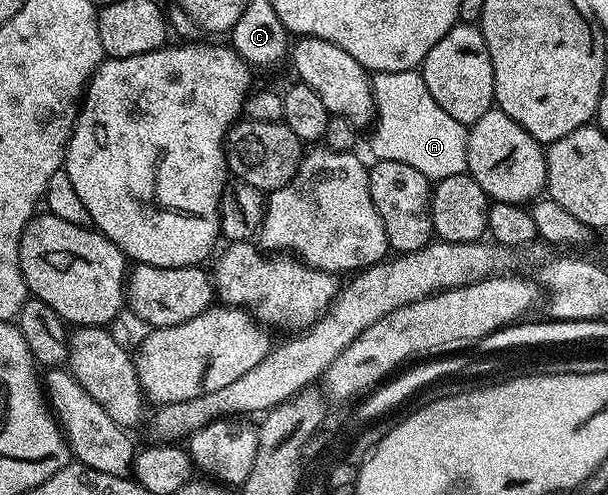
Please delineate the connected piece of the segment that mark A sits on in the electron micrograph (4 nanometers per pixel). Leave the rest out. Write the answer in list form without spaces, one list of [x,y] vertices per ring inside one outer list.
[[[418,70],[374,74],[370,80],[370,90],[374,94],[374,135],[370,138],[370,150],[375,159],[400,160],[400,164],[408,164],[416,168],[416,172],[424,172],[424,176],[431,180],[467,173],[467,127],[462,126],[460,120],[452,120],[452,116],[448,116],[448,112],[444,112],[444,108],[432,100],[432,92],[428,92],[428,84],[424,84]]]

